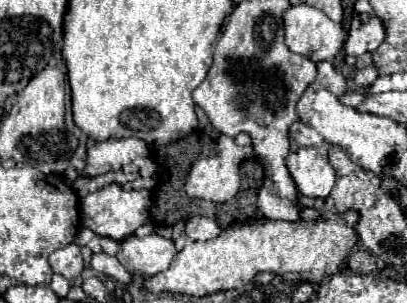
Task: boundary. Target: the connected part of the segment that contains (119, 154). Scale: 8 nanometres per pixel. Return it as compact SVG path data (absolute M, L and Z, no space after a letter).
M109 139L95 143L87 149L87 161L83 177L97 177L109 171L119 171L123 165L145 157L147 145L141 139Z

